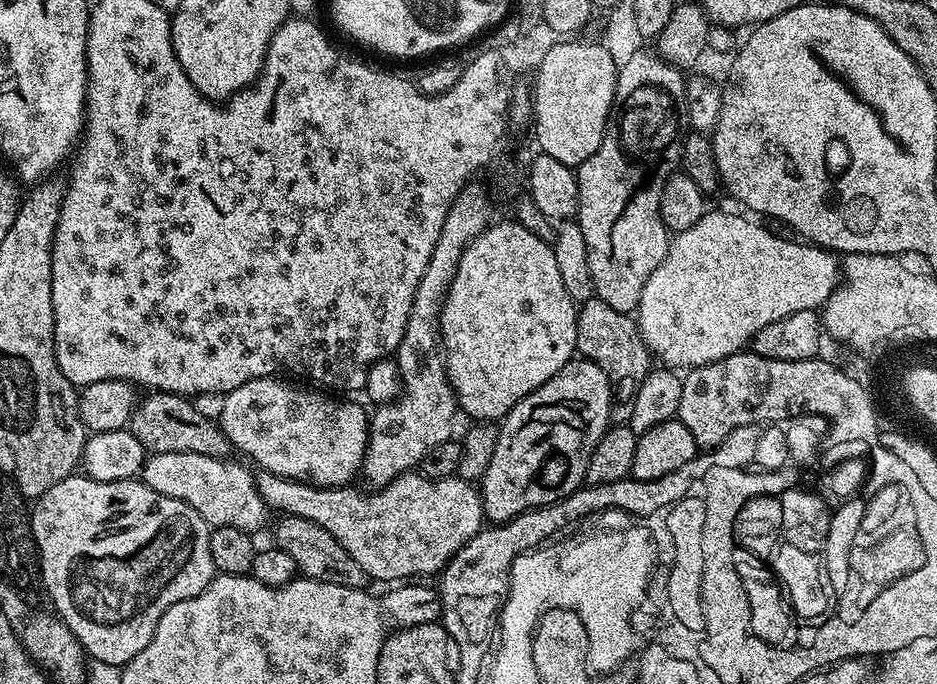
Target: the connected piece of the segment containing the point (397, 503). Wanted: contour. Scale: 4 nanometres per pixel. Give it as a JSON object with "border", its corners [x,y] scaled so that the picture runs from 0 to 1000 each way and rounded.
{"border":[[[281,687],[272,692],[273,715],[275,722],[281,728],[283,737],[287,744],[293,750],[305,754],[317,754],[318,757],[327,757],[331,763],[335,763],[339,769],[344,769],[348,775],[352,775],[352,781],[356,781],[356,787],[361,787],[361,792],[365,792],[365,798],[369,804],[374,804],[374,811],[377,813],[378,822],[382,822],[382,827],[386,827],[386,833],[391,833],[394,849],[401,851],[401,848],[423,848],[418,851],[435,851],[441,845],[455,845],[460,836],[463,839],[473,833],[487,807],[493,804],[495,798],[504,787],[506,787],[513,773],[518,770],[519,756],[517,751],[517,735],[512,727],[511,712],[507,706],[498,702],[492,702],[486,694],[476,697],[472,702],[460,702],[459,697],[449,694],[447,689],[441,687],[439,690],[430,690],[425,699],[420,699],[415,705],[411,713],[404,716],[392,716],[393,719],[383,719],[380,711],[368,711],[365,713],[339,713],[335,708],[330,708],[323,702],[306,702],[291,690],[283,690]]]}

